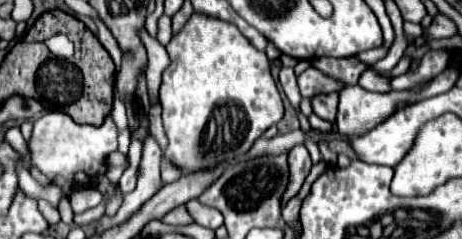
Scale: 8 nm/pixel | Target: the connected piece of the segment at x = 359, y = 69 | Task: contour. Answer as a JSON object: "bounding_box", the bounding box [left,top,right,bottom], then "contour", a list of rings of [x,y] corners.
{"bounding_box":[312,56,370,84],"contour":[[[324,56],[324,58],[312,60],[312,66],[322,70],[324,74],[330,74],[332,78],[336,76],[336,78],[344,80],[346,84],[356,84],[360,74],[370,68],[368,64],[360,62],[356,56],[352,56],[352,58],[330,58],[330,56]]]}

